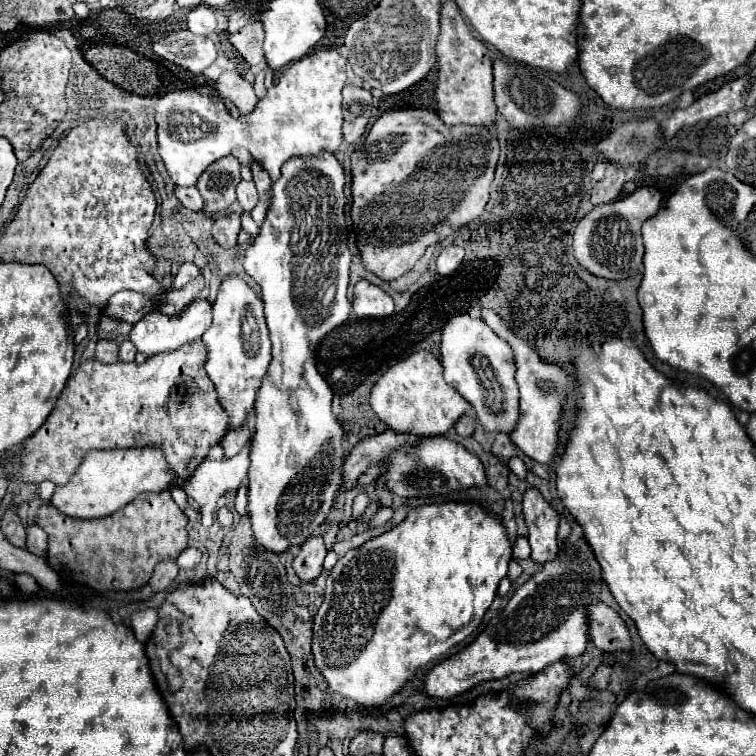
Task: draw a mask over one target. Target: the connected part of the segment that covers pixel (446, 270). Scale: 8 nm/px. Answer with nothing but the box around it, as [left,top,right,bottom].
[437,246,465,276]

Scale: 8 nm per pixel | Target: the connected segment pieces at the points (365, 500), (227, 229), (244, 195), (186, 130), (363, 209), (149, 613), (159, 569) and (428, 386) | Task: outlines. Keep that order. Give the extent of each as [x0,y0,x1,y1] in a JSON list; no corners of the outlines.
[[352,491,370,520],[213,214,241,248],[237,180,259,212],[155,48,347,186],[351,110,501,280],[129,608,157,642],[149,560,177,592],[371,352,471,436]]

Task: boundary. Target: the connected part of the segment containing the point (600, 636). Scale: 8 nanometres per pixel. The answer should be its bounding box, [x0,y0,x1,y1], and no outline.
[587,601,631,652]

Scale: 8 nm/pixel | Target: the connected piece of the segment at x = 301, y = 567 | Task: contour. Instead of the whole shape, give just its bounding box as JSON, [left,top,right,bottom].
[293,534,327,580]

